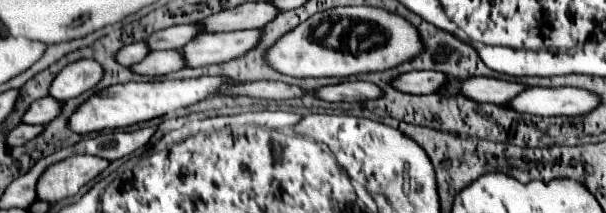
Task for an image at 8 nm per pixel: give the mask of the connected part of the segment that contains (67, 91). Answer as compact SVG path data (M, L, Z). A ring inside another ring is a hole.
M81 59L67 65L53 81L49 93L57 99L73 99L93 89L103 79L103 67L95 59Z

